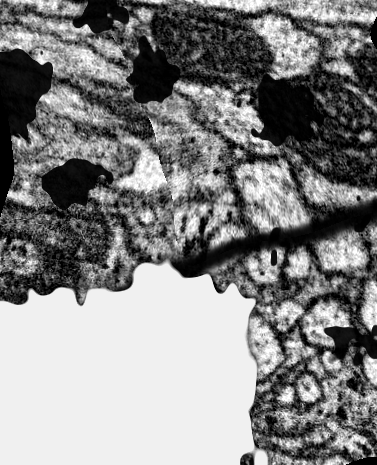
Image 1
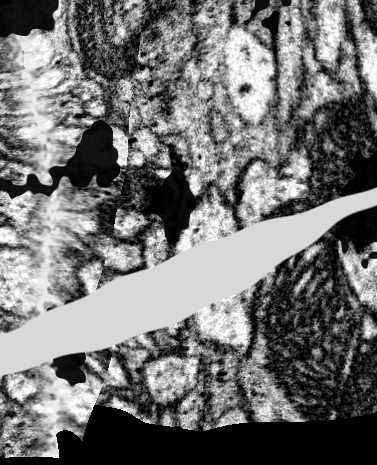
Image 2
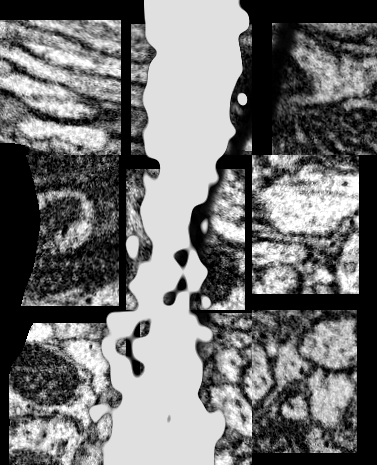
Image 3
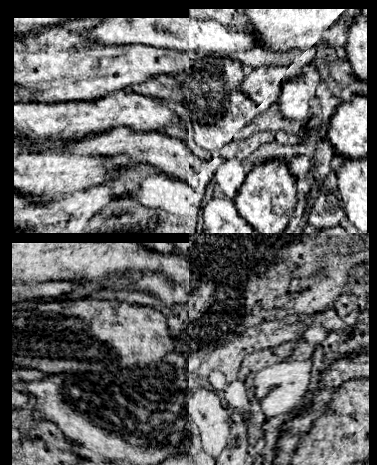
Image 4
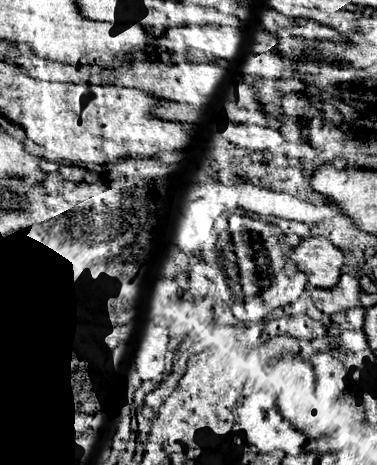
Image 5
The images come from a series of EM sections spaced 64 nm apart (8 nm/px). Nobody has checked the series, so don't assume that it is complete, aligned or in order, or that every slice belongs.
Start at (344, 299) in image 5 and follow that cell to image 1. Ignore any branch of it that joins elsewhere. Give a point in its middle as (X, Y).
(266, 263)

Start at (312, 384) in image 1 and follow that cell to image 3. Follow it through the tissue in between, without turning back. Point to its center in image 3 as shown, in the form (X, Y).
(296, 409)

